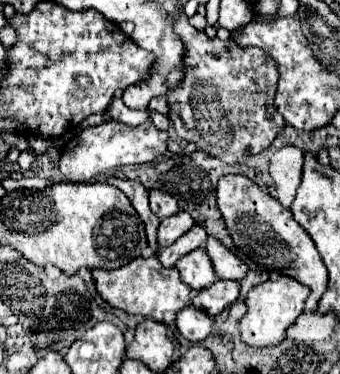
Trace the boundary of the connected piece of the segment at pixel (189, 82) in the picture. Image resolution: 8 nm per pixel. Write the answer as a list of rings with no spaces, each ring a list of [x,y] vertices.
[[[202,32],[186,48],[184,78],[166,92],[168,118],[180,140],[194,144],[196,150],[208,152],[210,156],[214,156],[226,164],[236,164],[238,160],[242,160],[246,156],[254,156],[254,154],[260,154],[262,150],[266,150],[272,144],[272,140],[286,126],[282,114],[278,114],[274,108],[276,82],[278,82],[276,62],[272,62],[272,56],[268,52],[264,52],[256,46],[242,48],[234,40],[222,42],[218,38],[210,38]]]

